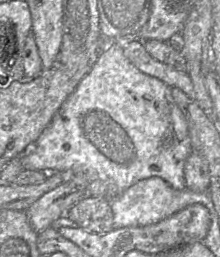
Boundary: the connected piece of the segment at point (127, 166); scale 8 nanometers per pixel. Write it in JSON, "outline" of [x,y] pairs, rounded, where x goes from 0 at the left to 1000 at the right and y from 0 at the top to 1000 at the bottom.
{"outline":[[[468,156],[491,167],[409,280],[295,385],[168,545],[91,603],[105,658],[395,677],[418,700],[518,708],[541,759],[682,689],[727,689],[800,739],[845,732],[836,650],[877,576],[850,467],[782,377],[777,339],[609,257],[568,218],[555,167]]]}

